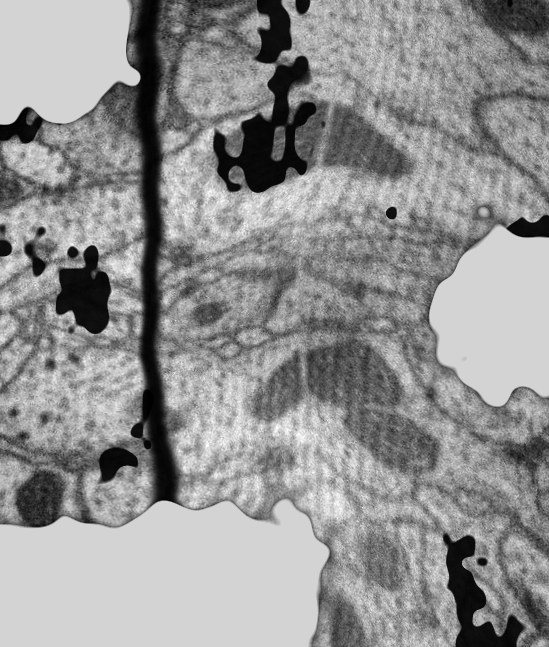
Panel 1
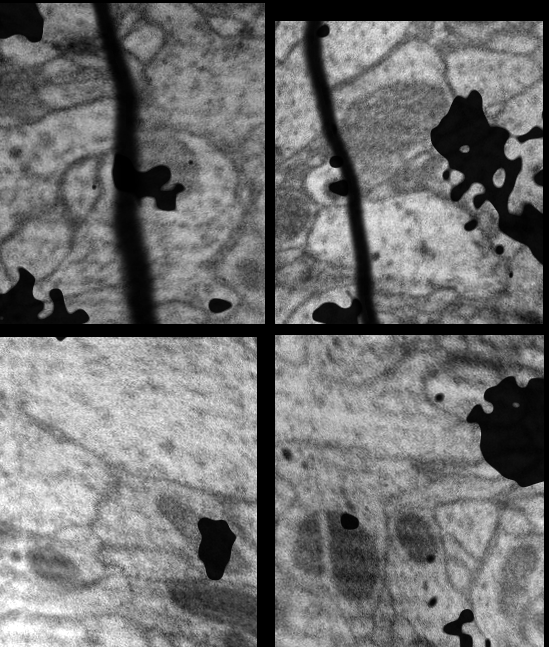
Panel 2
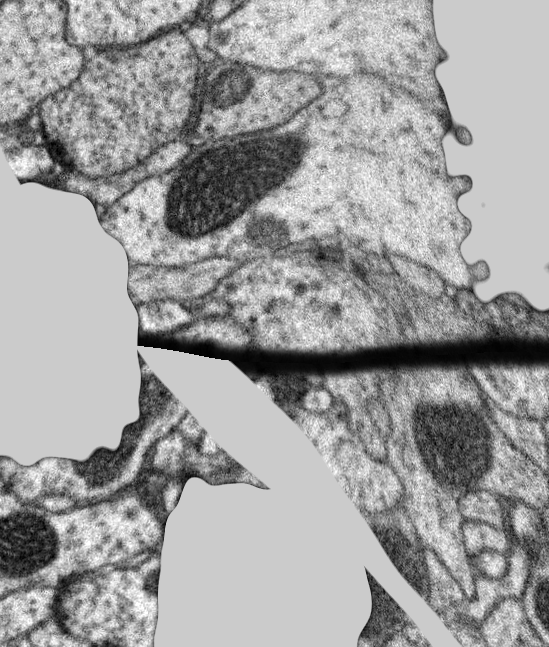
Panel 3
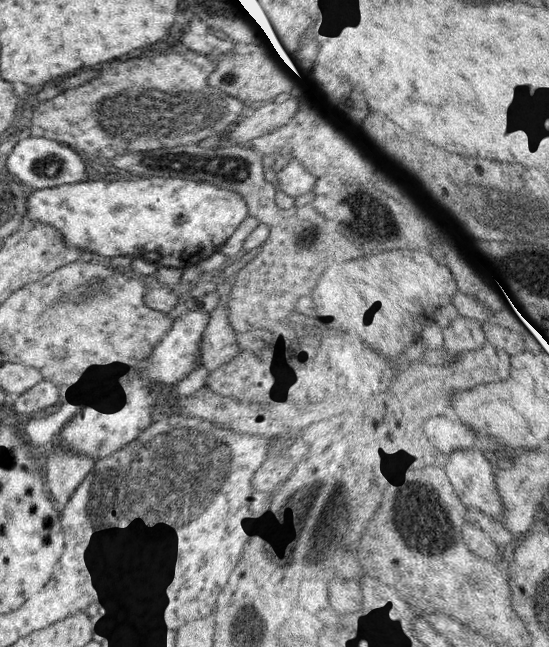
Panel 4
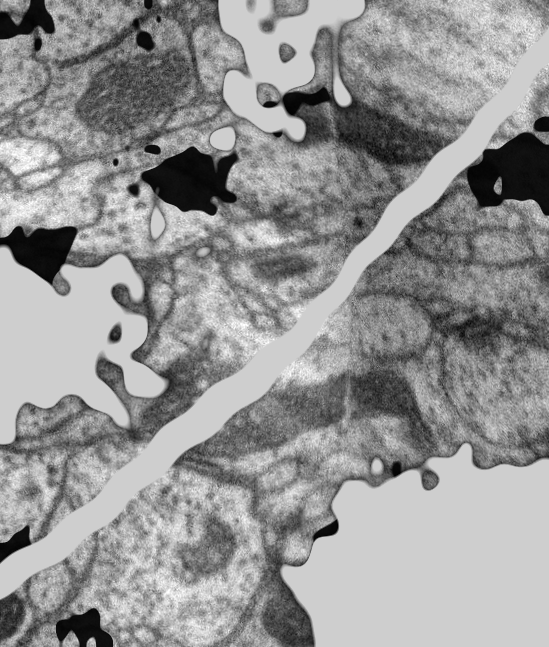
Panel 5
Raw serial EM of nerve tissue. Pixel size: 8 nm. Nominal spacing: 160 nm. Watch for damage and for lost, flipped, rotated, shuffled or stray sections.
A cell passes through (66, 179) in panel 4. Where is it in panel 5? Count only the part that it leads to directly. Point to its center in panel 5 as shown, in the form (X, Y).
(20, 155)

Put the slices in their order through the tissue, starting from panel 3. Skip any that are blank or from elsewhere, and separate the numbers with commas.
3, 1, 5, 2, 4

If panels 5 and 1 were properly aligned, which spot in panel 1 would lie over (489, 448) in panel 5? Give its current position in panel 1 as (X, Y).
(470, 435)

